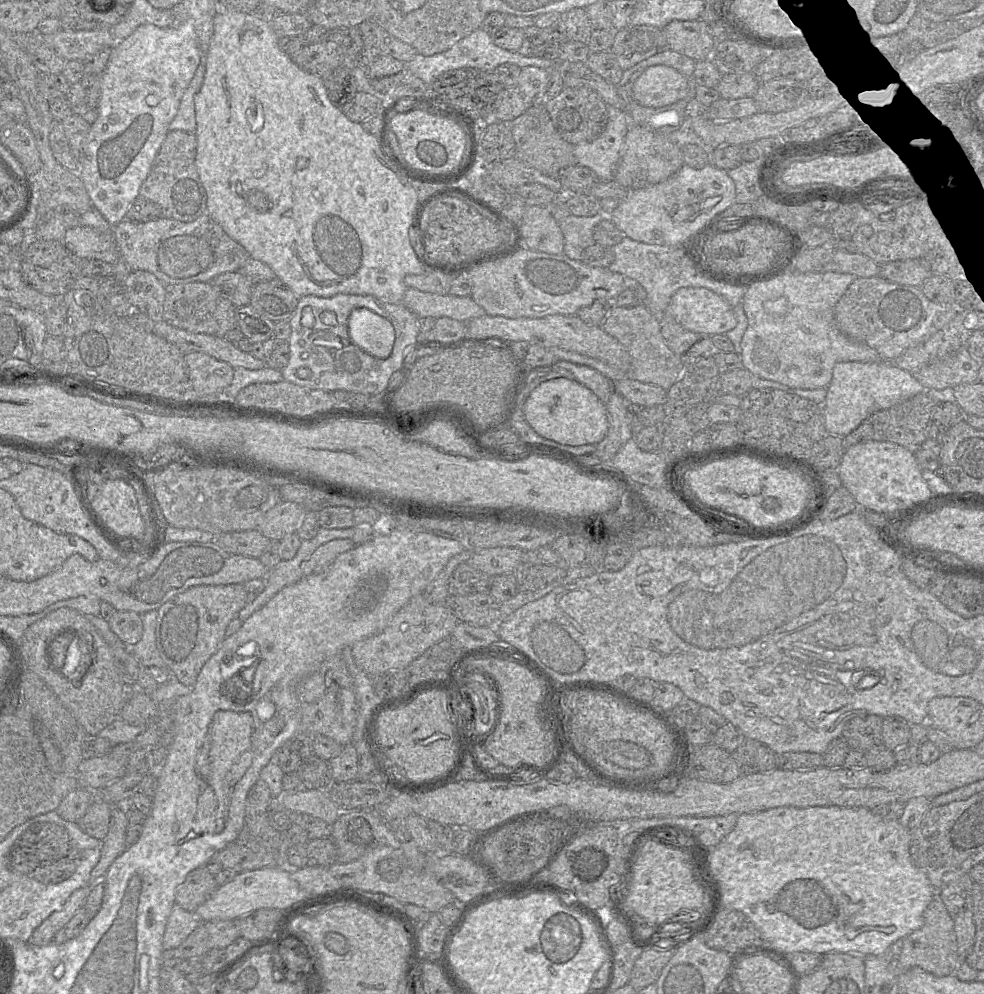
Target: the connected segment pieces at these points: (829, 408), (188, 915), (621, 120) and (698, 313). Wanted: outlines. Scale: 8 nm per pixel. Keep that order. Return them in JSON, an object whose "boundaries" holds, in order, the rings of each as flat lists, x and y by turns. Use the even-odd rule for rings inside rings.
{"boundaries":[[[881,359,873,362,838,362,826,390,822,404,826,431,845,437,872,413,905,401,925,389,913,373,900,368,893,361]],[[175,904,163,936,163,950,178,948,201,923,195,912,184,910]],[[608,105,608,122,603,133,592,142,574,145,576,163,594,171,599,181,614,180,622,145,629,129,628,114]],[[703,287,678,289,670,299,666,313,685,329,710,336,726,334,737,324,728,302]]]}

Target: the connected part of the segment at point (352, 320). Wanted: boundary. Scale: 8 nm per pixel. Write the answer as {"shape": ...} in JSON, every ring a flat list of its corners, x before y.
{"shape":[[356,308,348,318,348,335,353,344,380,359,390,356,395,330,392,323,367,308]]}

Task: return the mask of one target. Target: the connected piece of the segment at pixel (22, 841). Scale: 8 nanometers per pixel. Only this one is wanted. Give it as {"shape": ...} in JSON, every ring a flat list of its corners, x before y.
{"shape":[[39,822,23,832,9,849,7,867,43,884,55,884,68,879,75,872,81,853,70,839,66,828,52,822]]}

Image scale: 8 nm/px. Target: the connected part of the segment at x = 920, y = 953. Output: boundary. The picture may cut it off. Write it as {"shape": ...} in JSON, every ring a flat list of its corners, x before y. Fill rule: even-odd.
{"shape":[[938,896,929,903,924,911,923,926,903,938,903,949,897,959,902,969,920,967,938,977,954,975,959,965,964,962,958,953,954,922]]}

